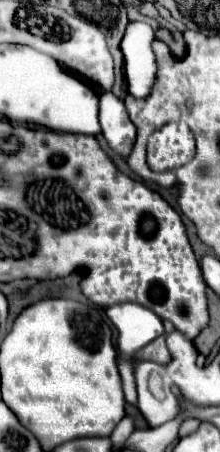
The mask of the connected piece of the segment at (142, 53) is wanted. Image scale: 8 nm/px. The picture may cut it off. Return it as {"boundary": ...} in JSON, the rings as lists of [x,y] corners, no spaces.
{"boundary":[[[131,22],[125,30],[121,52],[125,56],[127,92],[133,98],[147,98],[157,78],[157,60],[151,48],[153,28],[145,22]]]}

